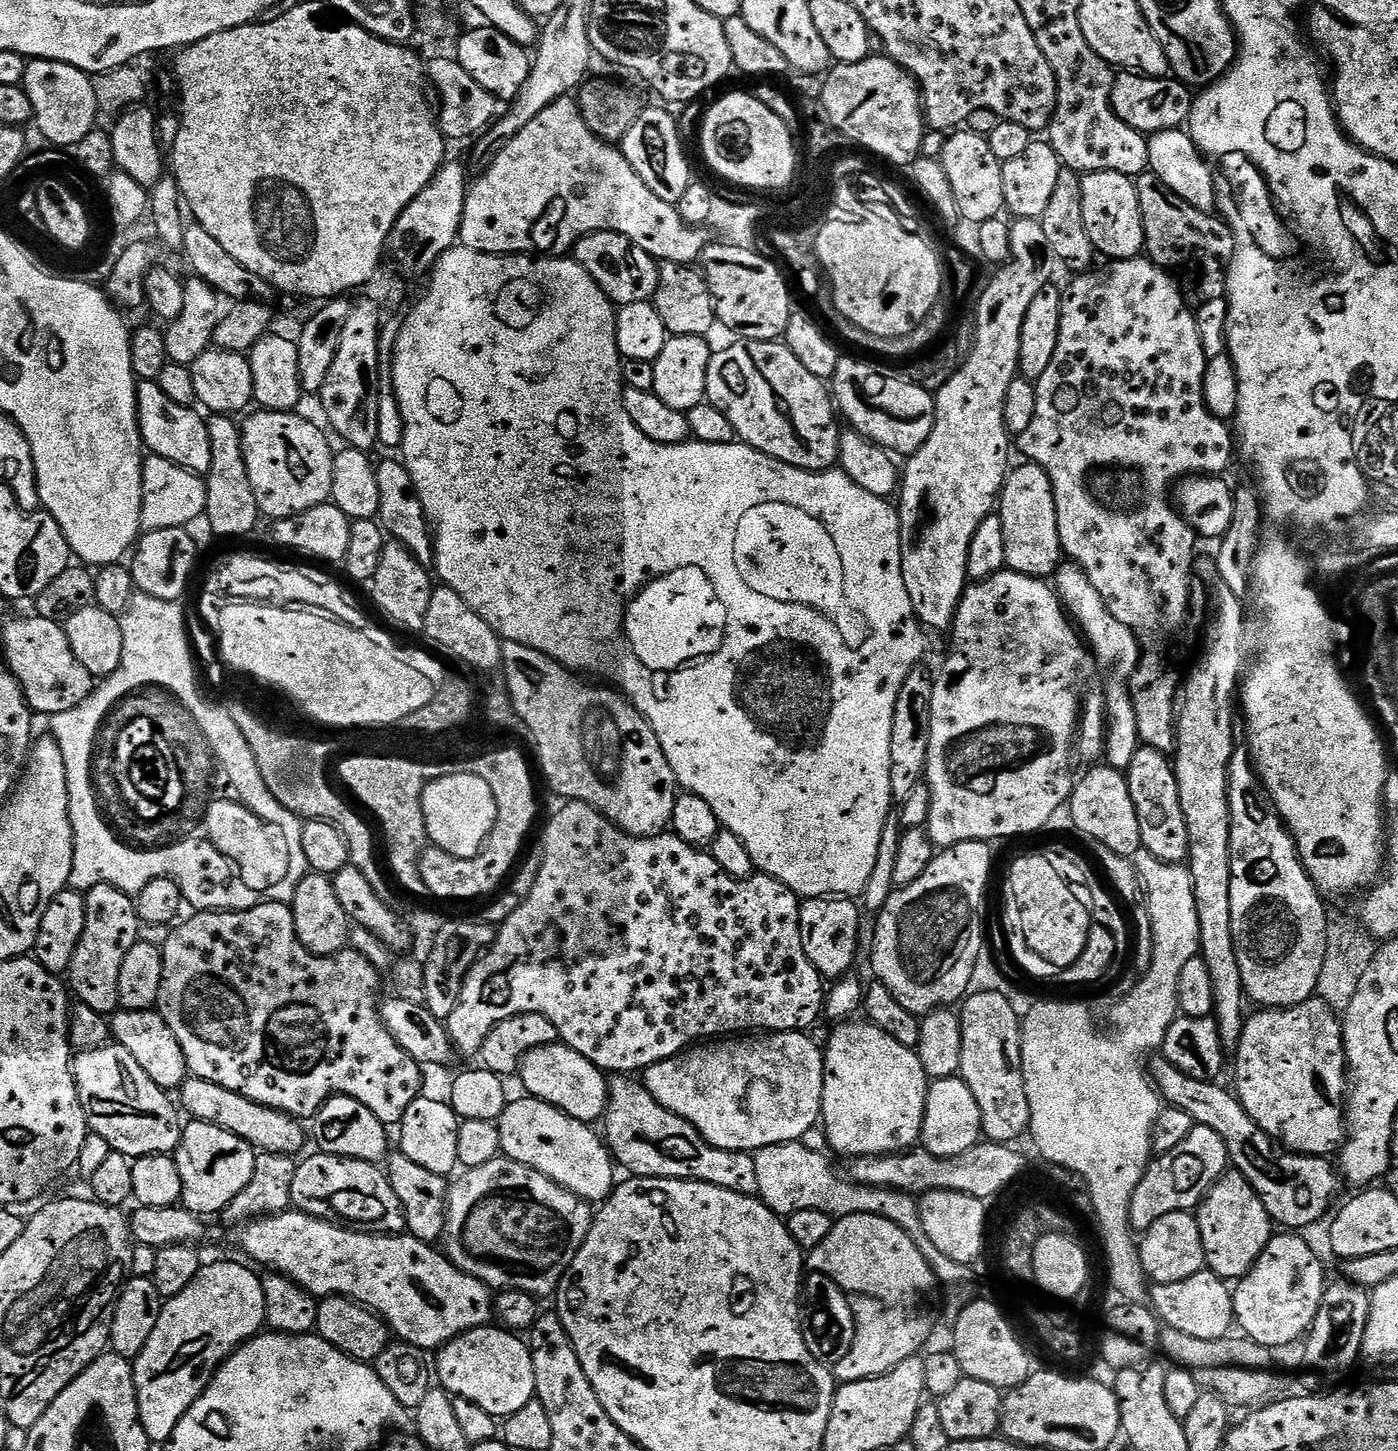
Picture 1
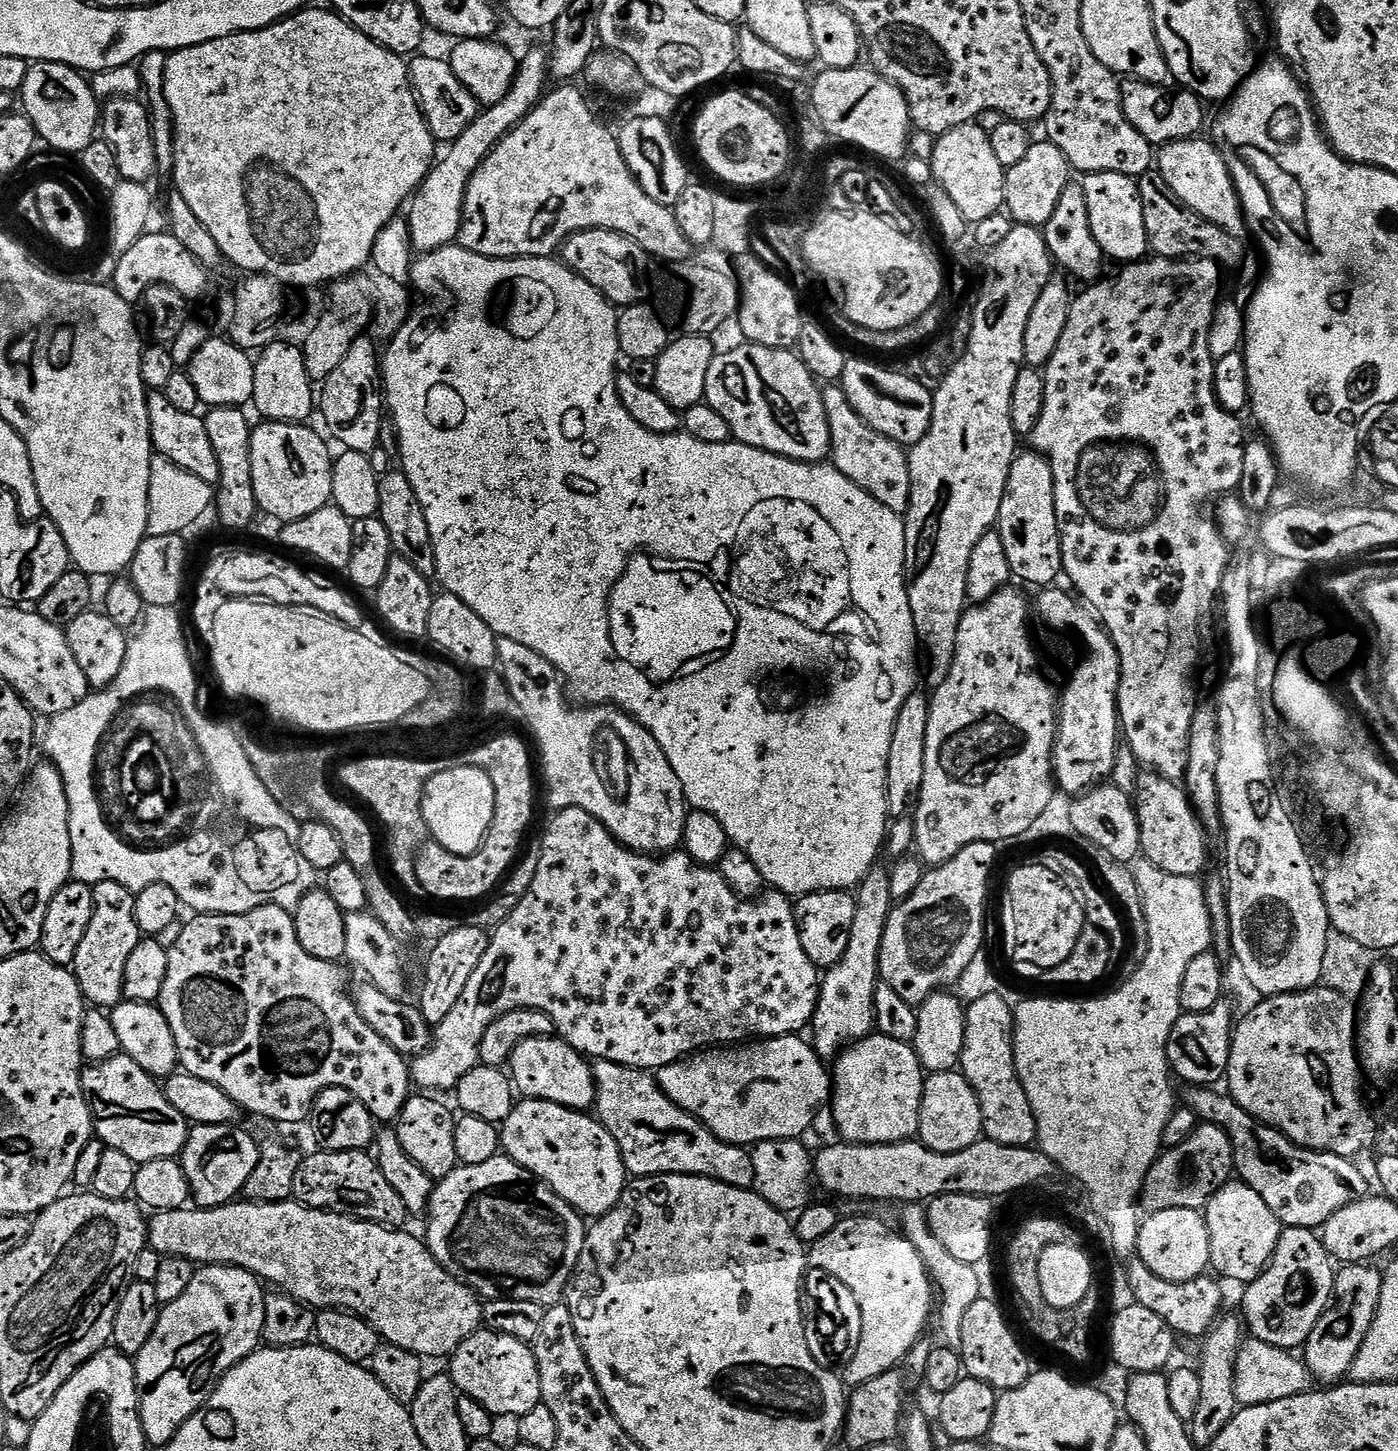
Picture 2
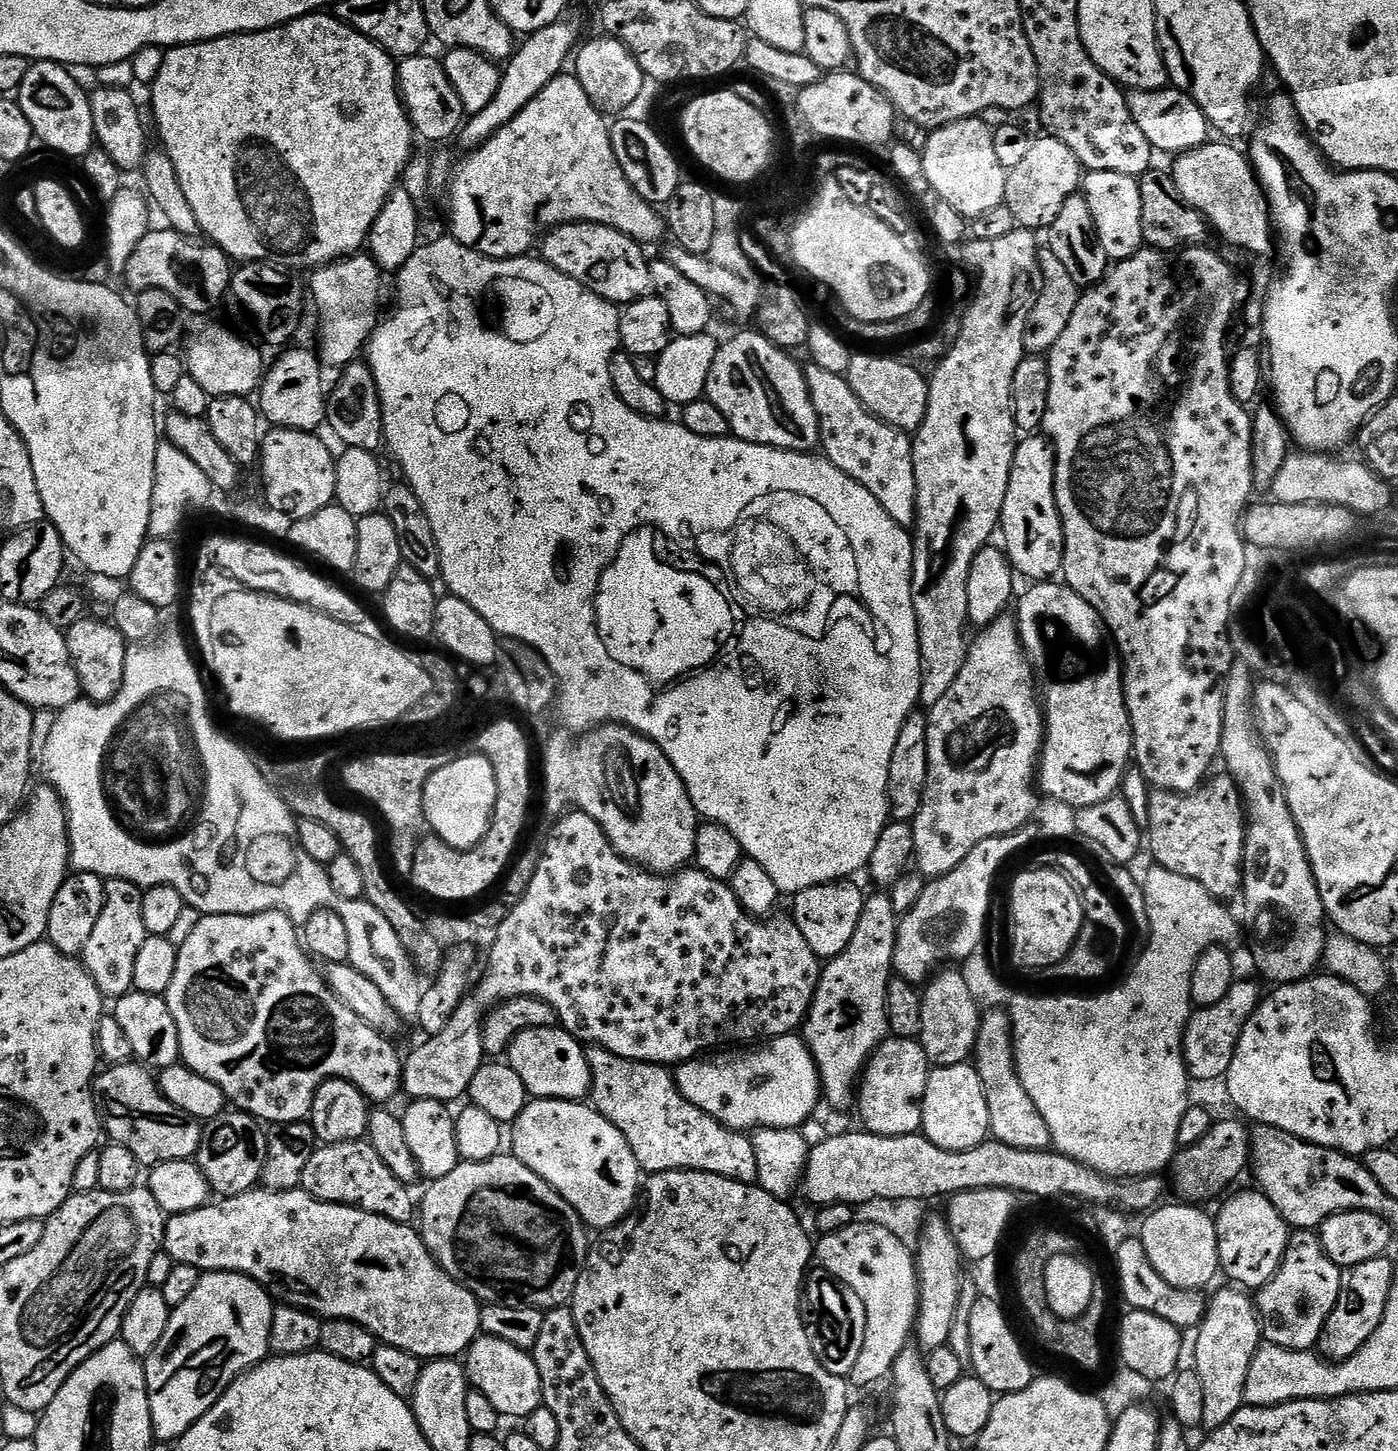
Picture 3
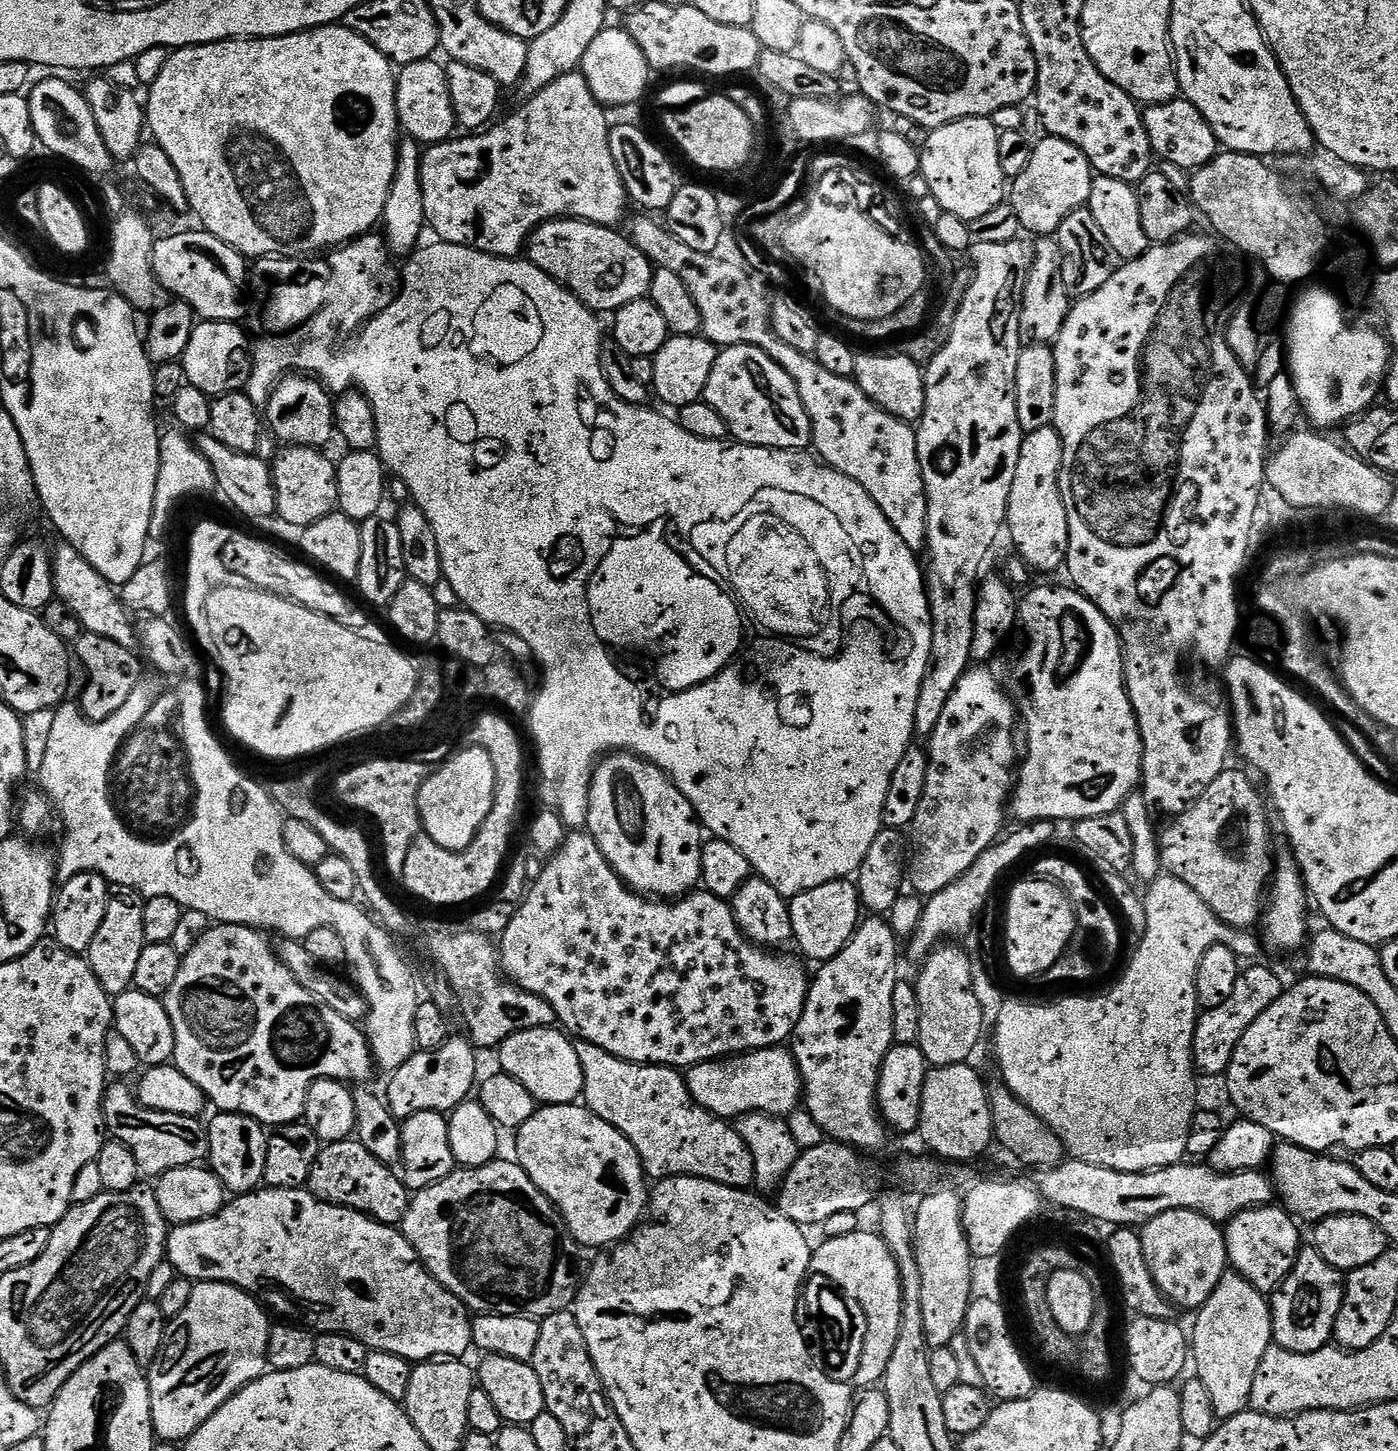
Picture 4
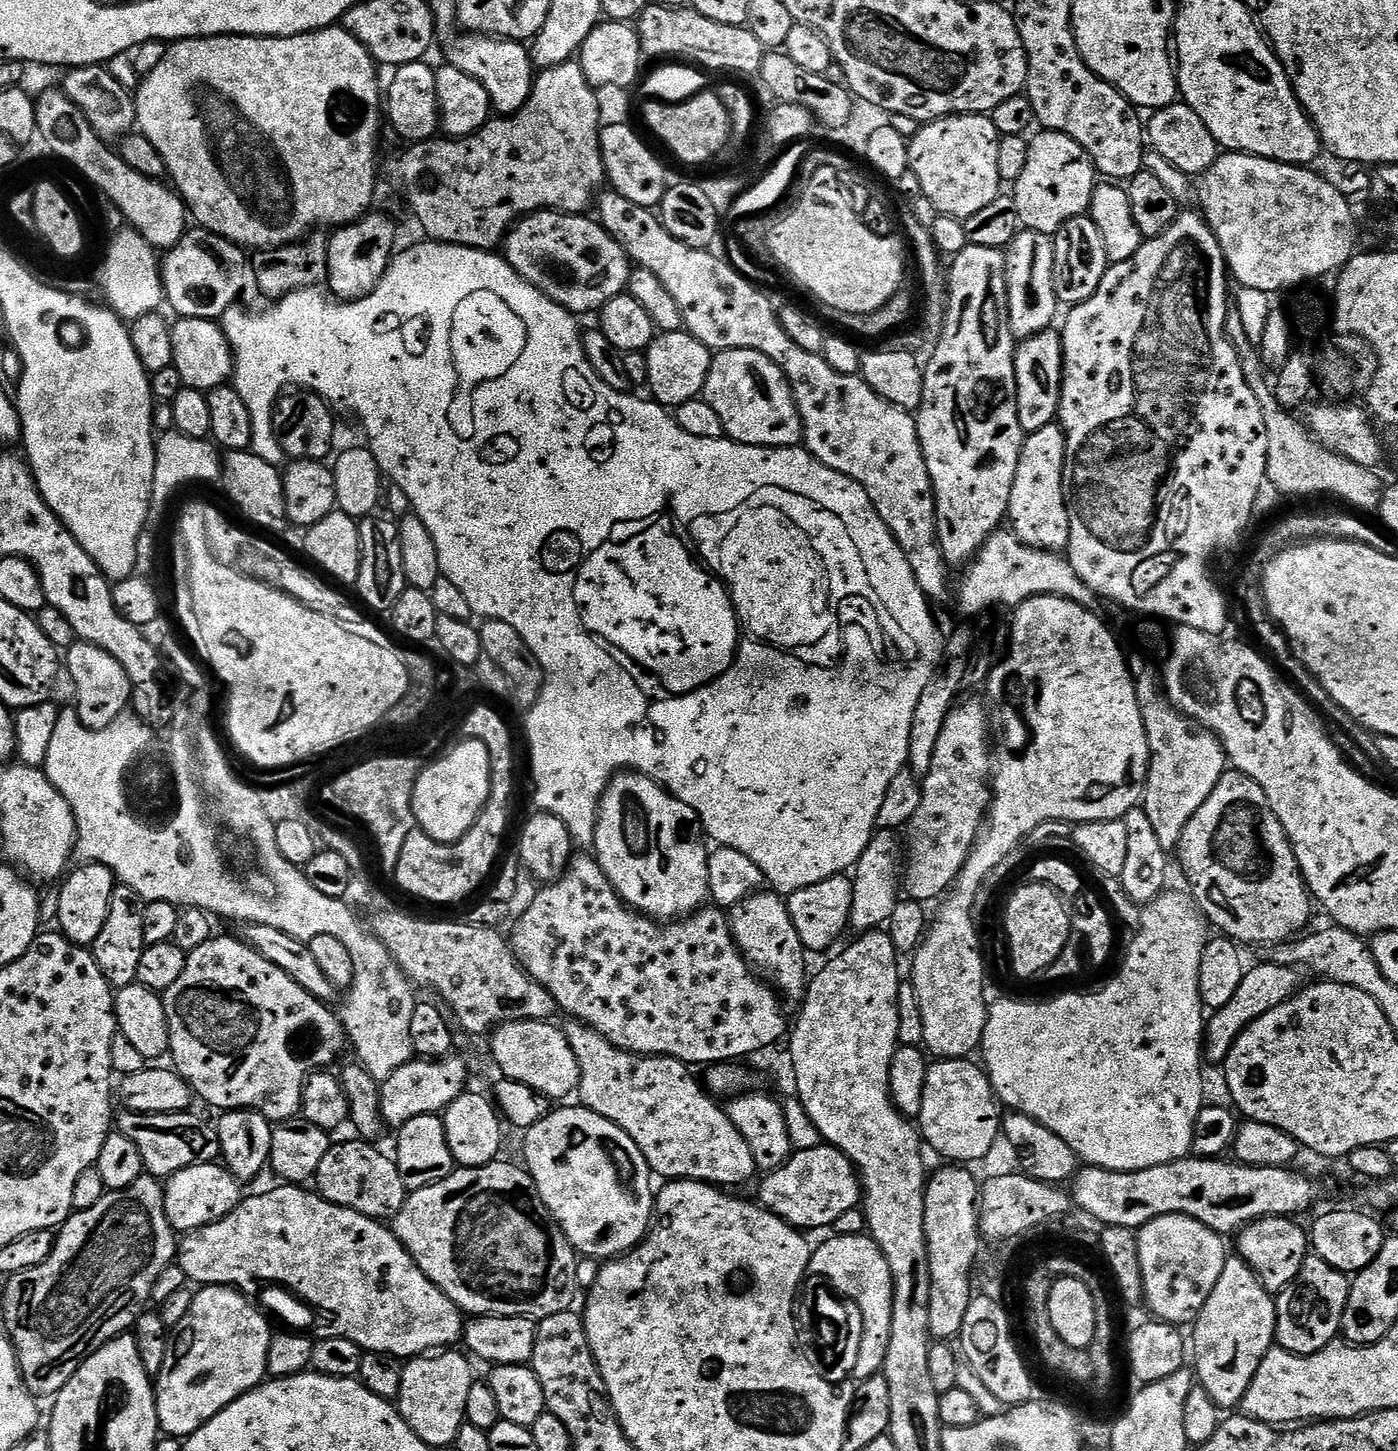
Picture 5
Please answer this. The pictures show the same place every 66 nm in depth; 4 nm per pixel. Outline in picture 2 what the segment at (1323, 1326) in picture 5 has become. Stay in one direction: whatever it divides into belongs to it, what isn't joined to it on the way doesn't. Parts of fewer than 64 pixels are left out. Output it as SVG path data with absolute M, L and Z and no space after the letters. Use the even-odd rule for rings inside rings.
M1284 1228L1264 1273L1243 1289L1242 1320L1247 1331L1270 1346L1303 1349L1314 1326L1318 1326L1318 1318L1322 1318L1334 1299L1336 1273L1334 1261L1324 1249L1323 1239L1313 1229Z

